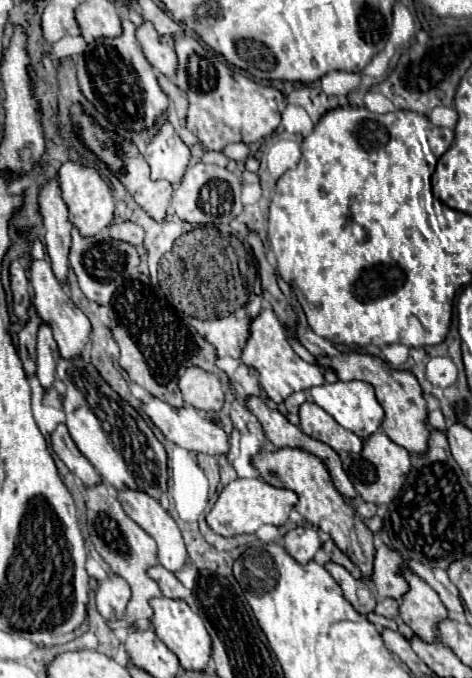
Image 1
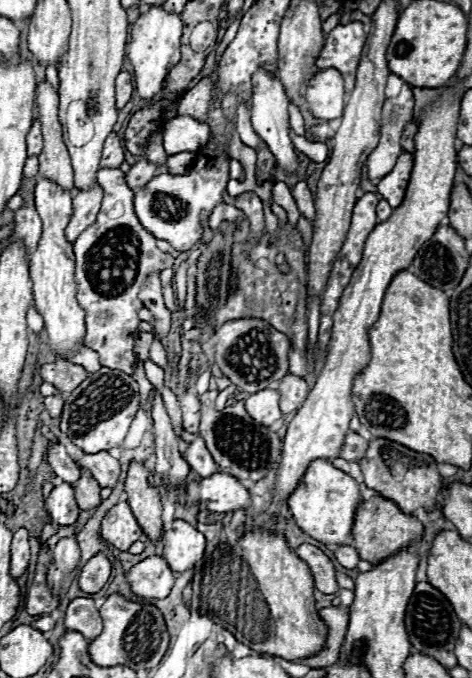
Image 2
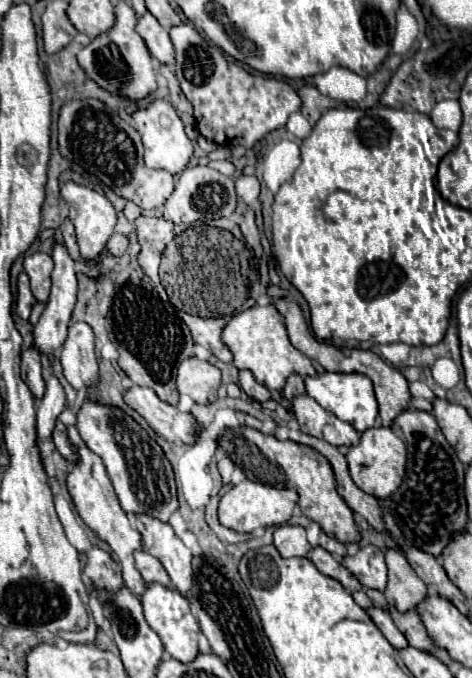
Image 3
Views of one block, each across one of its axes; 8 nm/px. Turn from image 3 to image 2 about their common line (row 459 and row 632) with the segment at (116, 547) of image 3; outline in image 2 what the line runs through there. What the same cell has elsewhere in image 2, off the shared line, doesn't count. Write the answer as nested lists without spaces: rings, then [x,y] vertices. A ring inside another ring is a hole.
[[[74,598],[66,608],[66,628],[80,632],[86,640],[92,640],[102,630],[102,618],[94,600],[90,598]]]

